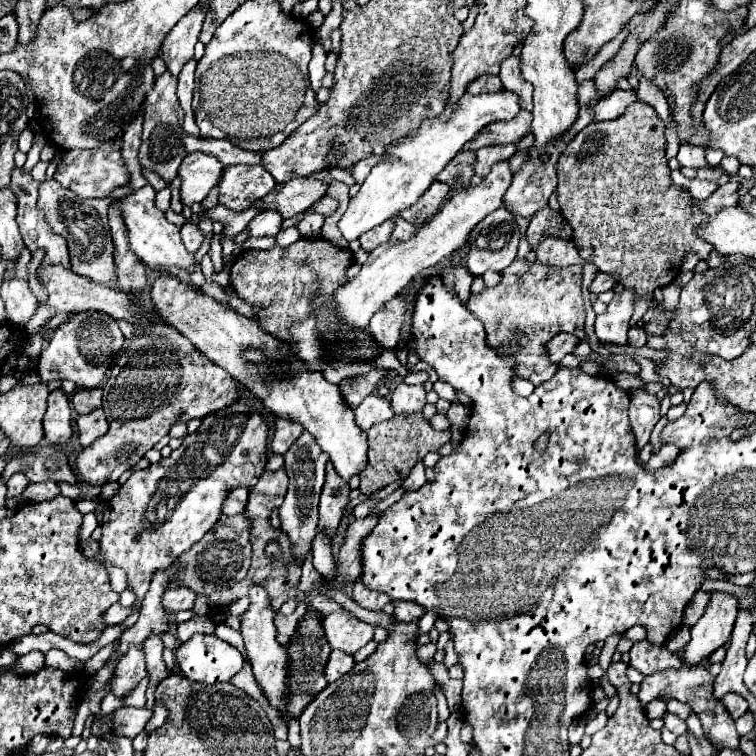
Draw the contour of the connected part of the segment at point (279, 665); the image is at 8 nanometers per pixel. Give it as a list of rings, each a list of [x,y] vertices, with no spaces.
[[[252,584],[248,598],[250,598],[250,606],[240,616],[240,620],[242,620],[240,632],[242,632],[246,652],[252,662],[252,670],[254,670],[258,684],[262,686],[266,698],[270,700],[270,706],[274,706],[282,714],[282,688],[286,688],[286,650],[284,650],[284,646],[280,646],[276,642],[276,626],[274,626],[276,612],[270,606],[270,596],[264,590],[264,586]]]

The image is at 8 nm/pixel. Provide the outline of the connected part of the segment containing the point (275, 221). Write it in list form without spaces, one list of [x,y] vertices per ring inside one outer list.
[[[264,210],[248,224],[250,236],[276,236],[282,230],[282,220],[280,212]]]

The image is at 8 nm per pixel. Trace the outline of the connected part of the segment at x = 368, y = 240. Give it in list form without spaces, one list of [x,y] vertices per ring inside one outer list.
[[[386,220],[384,224],[374,227],[359,237],[361,247],[364,248],[364,250],[368,250],[368,252],[374,250],[376,246],[384,244],[386,240],[390,240],[392,230],[394,230],[394,222],[392,222],[392,220]]]

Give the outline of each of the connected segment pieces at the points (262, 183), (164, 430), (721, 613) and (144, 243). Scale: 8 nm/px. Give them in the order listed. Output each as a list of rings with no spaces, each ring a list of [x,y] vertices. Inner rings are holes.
[[[238,164],[224,168],[222,180],[220,180],[220,204],[228,210],[242,212],[250,208],[256,198],[266,196],[276,186],[276,180],[270,172],[264,170],[264,166],[250,166]],[[238,196],[238,200],[234,200]]]
[[[152,324],[144,332],[128,340],[116,364],[110,366],[108,376],[102,384],[102,390],[104,390],[102,408],[104,408],[106,420],[110,422],[110,430],[108,434],[98,438],[90,448],[84,448],[76,460],[80,478],[88,482],[90,486],[116,482],[126,470],[134,468],[144,458],[144,454],[154,448],[154,444],[162,436],[168,434],[174,422],[188,422],[192,418],[204,418],[240,398],[238,384],[234,382],[234,378],[226,370],[210,362],[202,352],[198,352],[198,348],[170,324]]]
[[[712,590],[712,592],[710,592],[710,602],[706,604],[706,610],[704,610],[702,618],[692,626],[692,640],[690,640],[690,644],[686,646],[686,650],[684,650],[684,662],[686,662],[688,666],[698,666],[698,664],[702,664],[714,650],[718,650],[720,646],[724,646],[726,640],[728,640],[730,634],[732,634],[736,614],[738,614],[738,598],[736,598],[736,594]]]
[[[146,184],[144,188],[136,190],[134,194],[126,196],[120,200],[118,204],[118,210],[122,214],[122,220],[126,224],[126,230],[128,230],[128,240],[130,240],[130,250],[144,262],[148,264],[150,268],[158,270],[158,268],[168,268],[168,266],[180,266],[180,268],[192,268],[196,264],[196,258],[194,254],[190,254],[182,240],[180,240],[180,228],[166,222],[164,218],[164,212],[160,212],[156,206],[154,206],[154,198],[156,198],[156,192],[150,184]]]

